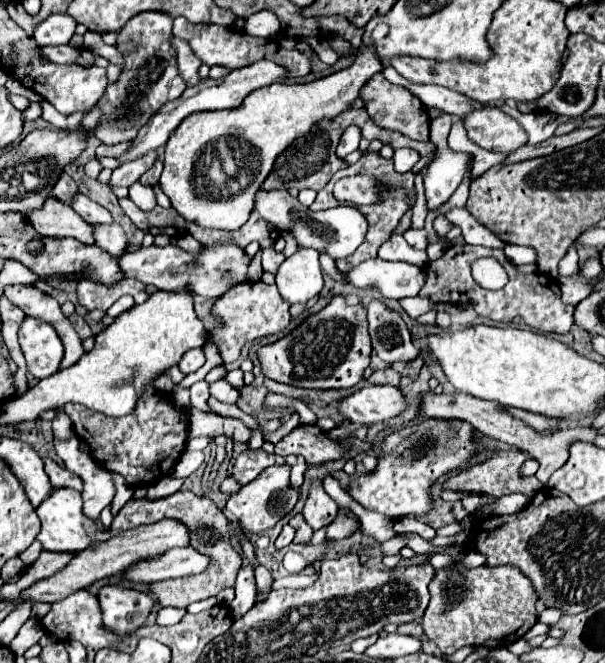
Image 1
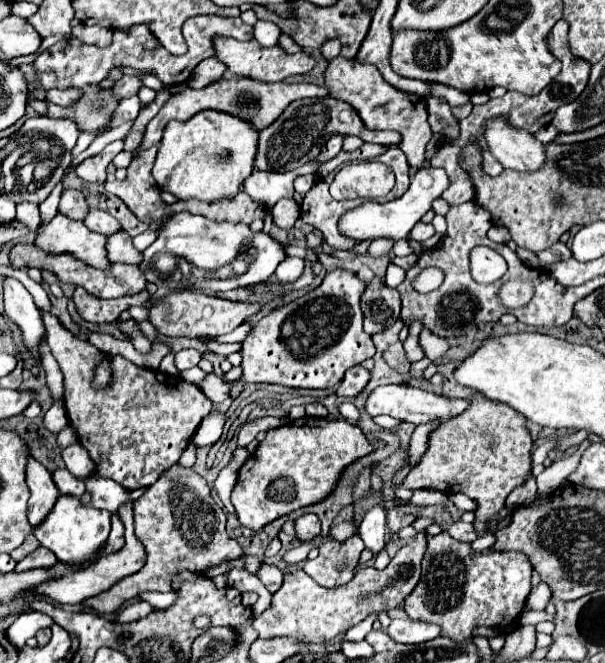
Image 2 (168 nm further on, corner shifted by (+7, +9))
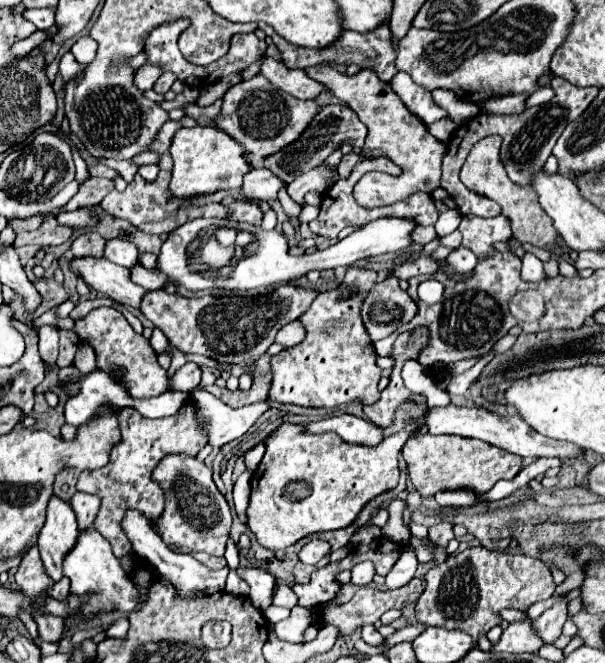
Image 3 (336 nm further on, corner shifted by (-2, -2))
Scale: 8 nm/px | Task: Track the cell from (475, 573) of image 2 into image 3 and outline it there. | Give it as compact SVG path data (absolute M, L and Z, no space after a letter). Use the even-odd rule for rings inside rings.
M466 548L464 552L446 558L442 564L434 566L426 574L426 588L416 604L416 620L426 626L440 626L446 630L462 630L472 636L472 640L478 640L482 634L486 634L490 628L500 624L498 612L504 608L516 608L516 610L528 610L538 600L546 600L554 596L556 582L552 580L550 568L536 556L520 556L510 552L496 552L488 548Z

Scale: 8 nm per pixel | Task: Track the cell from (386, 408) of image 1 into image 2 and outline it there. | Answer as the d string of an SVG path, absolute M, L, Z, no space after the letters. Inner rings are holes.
M381 385L375 391L371 391L371 395L365 401L365 411L369 415L391 415L395 419L419 425L419 423L427 423L435 417L455 417L459 413L463 413L467 409L467 401L461 399L447 399L443 395L435 395L429 391L423 391L419 387L409 387L409 385Z

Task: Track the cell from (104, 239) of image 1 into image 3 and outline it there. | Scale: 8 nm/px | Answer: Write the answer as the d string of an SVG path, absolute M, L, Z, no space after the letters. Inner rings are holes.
M134 266L132 268L132 280L148 290L160 290L168 286L168 276L160 270L148 270L144 266Z

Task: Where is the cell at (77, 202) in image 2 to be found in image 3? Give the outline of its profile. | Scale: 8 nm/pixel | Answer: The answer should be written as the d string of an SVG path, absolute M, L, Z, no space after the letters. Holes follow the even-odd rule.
M84 232L84 234L80 234L74 240L72 252L74 252L76 258L80 258L80 256L96 256L96 258L102 258L104 244L106 244L106 240L98 232Z

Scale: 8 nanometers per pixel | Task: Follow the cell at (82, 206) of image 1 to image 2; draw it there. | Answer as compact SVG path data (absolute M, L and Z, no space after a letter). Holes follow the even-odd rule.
M89 209L87 217L85 217L85 225L91 229L91 231L97 231L97 233L103 233L103 235L111 235L115 231L121 229L119 221L115 221L115 217L111 217L107 211L103 209Z

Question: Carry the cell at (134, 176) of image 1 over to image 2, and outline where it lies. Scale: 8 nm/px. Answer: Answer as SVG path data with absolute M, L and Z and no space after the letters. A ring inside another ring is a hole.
M225 77L225 79L219 79L219 81L211 83L211 85L207 85L205 89L187 87L185 91L181 91L177 95L171 95L171 99L161 107L161 111L149 121L147 131L143 135L143 141L141 141L141 145L137 147L135 153L143 151L143 149L149 149L151 145L159 145L167 121L171 121L171 119L185 121L185 119L193 117L195 113L199 113L203 109L225 111L225 113L237 115L237 117L241 117L245 121L251 121L257 129L265 129L267 125L271 125L281 115L281 111L291 101L303 99L303 97L327 97L327 95L329 95L329 91L325 87L319 87L319 85L313 85L313 83L299 83L299 85L259 83L259 81L253 81L253 79L247 79L247 77Z

